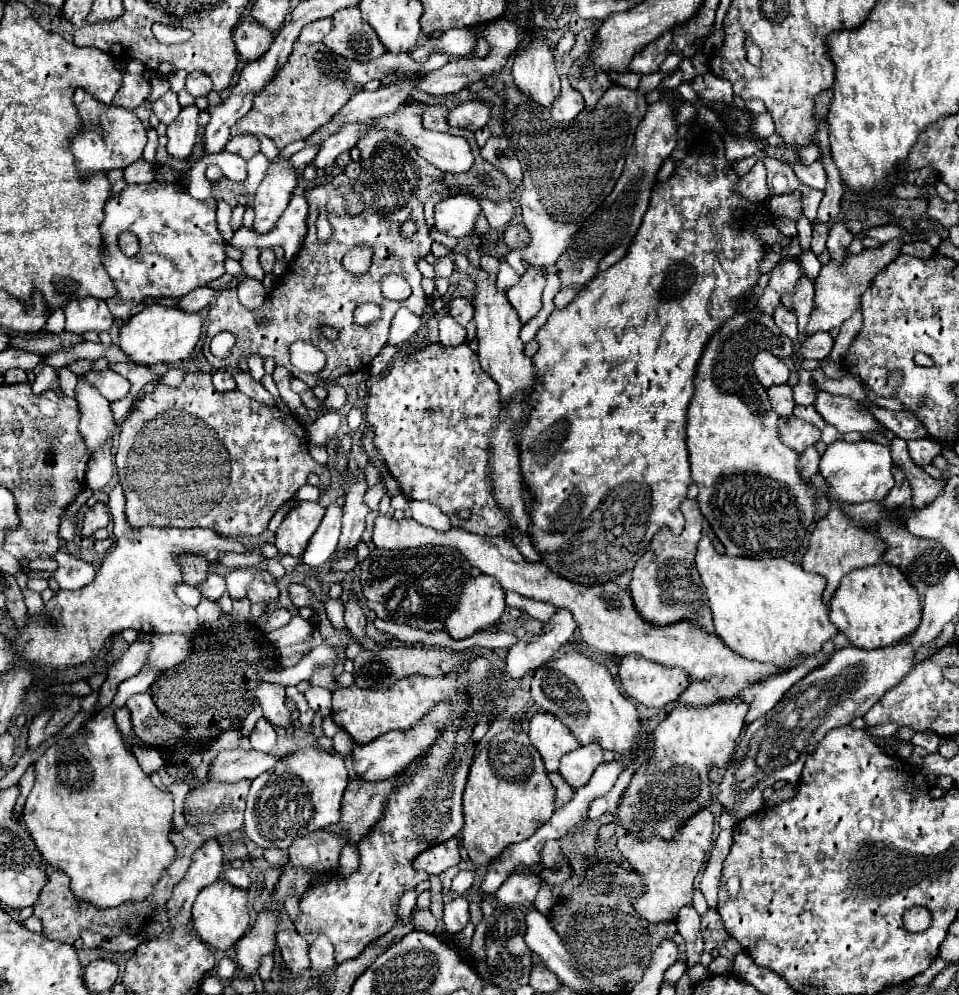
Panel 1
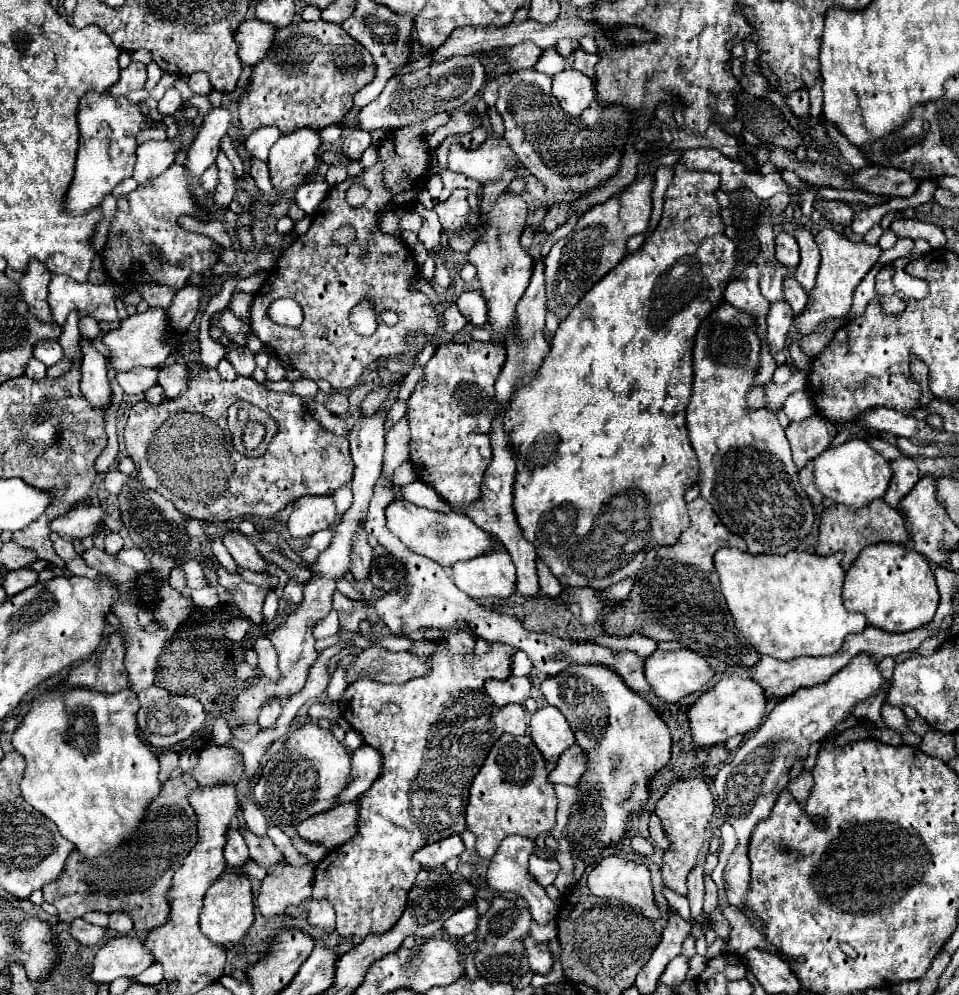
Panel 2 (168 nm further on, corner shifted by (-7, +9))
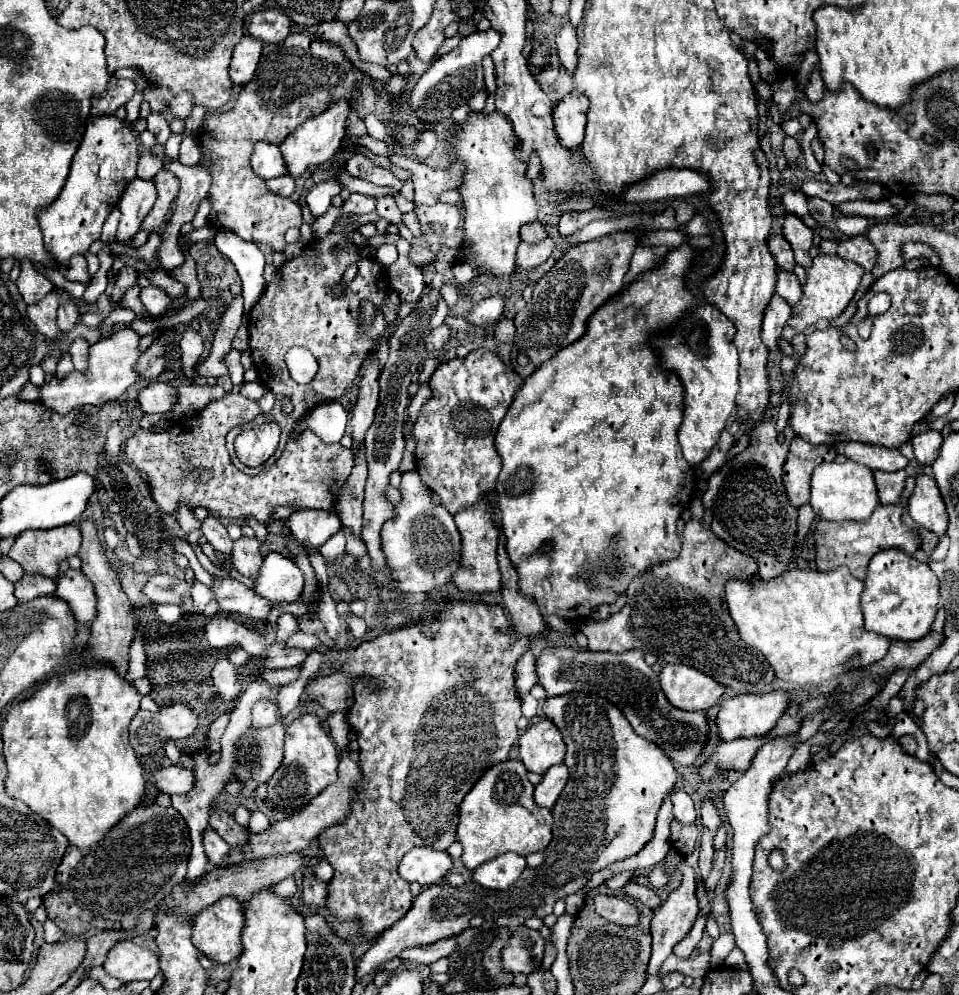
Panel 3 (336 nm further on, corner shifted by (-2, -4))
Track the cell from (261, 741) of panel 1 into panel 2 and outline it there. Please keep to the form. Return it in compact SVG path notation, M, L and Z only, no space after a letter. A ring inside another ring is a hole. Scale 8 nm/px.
M271 701L267 703L265 707L261 707L261 713L259 713L259 725L261 729L267 729L267 727L273 727L277 717L281 713L281 703L279 701Z

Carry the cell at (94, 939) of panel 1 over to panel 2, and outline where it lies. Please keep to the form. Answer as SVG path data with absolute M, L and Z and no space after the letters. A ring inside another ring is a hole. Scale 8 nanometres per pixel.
M117 911L109 915L109 929L117 932L128 932L133 929L133 921L127 912Z

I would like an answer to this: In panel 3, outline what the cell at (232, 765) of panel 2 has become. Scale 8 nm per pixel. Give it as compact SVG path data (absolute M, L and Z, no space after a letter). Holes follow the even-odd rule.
M170 766L170 768L160 768L158 772L154 772L154 786L166 794L188 794L188 790L192 790L194 786L194 774L192 770L178 766Z

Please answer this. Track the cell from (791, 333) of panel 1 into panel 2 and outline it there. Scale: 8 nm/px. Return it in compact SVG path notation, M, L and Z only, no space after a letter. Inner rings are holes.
M789 277L789 279L783 281L783 299L793 307L793 313L799 315L805 309L807 293L805 293L805 289L795 279Z

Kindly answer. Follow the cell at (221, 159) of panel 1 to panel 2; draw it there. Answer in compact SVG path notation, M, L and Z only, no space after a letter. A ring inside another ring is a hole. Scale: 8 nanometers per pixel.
M259 159L251 161L251 177L255 179L257 187L263 193L273 191L273 183L271 183L271 177L269 177L269 165L265 161L259 161Z

